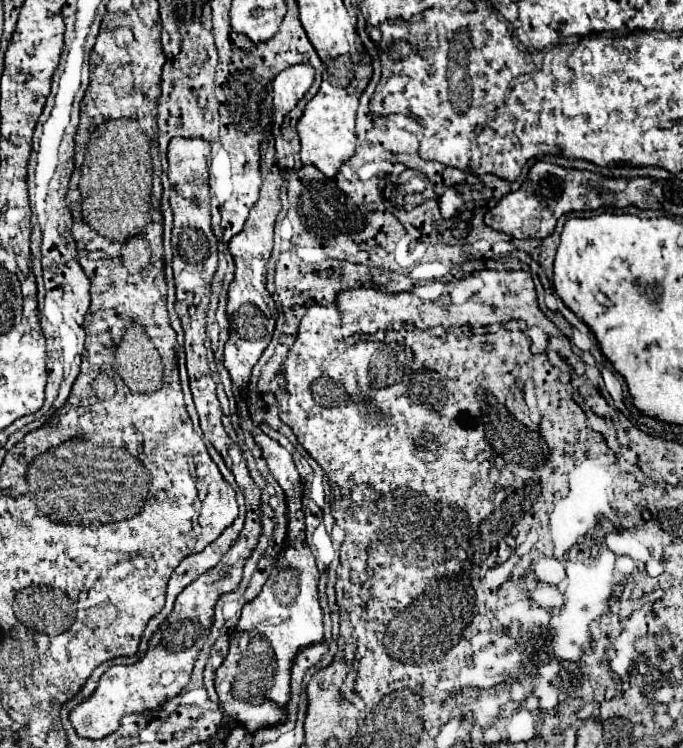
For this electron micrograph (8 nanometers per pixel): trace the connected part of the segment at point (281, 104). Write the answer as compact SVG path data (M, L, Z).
M292 65L284 69L284 73L278 73L272 81L272 93L274 93L274 113L272 121L276 125L282 125L286 113L304 97L304 93L314 83L314 67L312 65Z

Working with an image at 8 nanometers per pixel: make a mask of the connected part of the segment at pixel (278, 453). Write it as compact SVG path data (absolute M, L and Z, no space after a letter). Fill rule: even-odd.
M260 429L254 433L256 443L266 443L262 455L268 461L268 469L284 489L288 533L284 549L276 555L270 579L264 589L244 605L242 617L230 639L230 651L222 667L216 669L216 693L224 705L224 719L234 725L246 725L250 731L260 727L276 725L286 717L284 707L290 699L290 665L294 651L322 641L322 609L318 603L318 569L314 555L308 547L304 533L302 513L302 485L292 455L274 439L264 435ZM274 447L274 449L270 449Z

